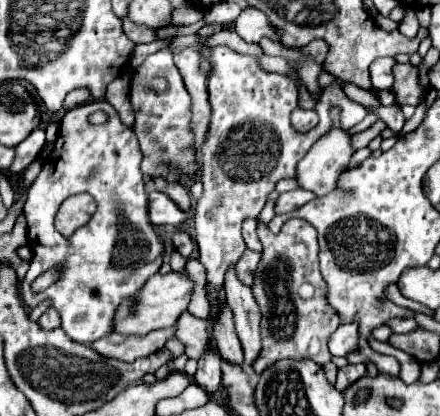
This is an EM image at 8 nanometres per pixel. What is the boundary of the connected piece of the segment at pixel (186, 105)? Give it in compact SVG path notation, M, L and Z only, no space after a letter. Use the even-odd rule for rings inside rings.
M162 48L156 54L148 56L134 74L134 80L130 84L130 100L136 112L136 136L140 142L140 148L144 152L142 160L142 174L144 176L164 176L168 178L168 166L172 164L180 174L196 174L200 168L198 156L188 150L192 142L190 134L190 94L184 88L182 76L172 60L172 50Z

